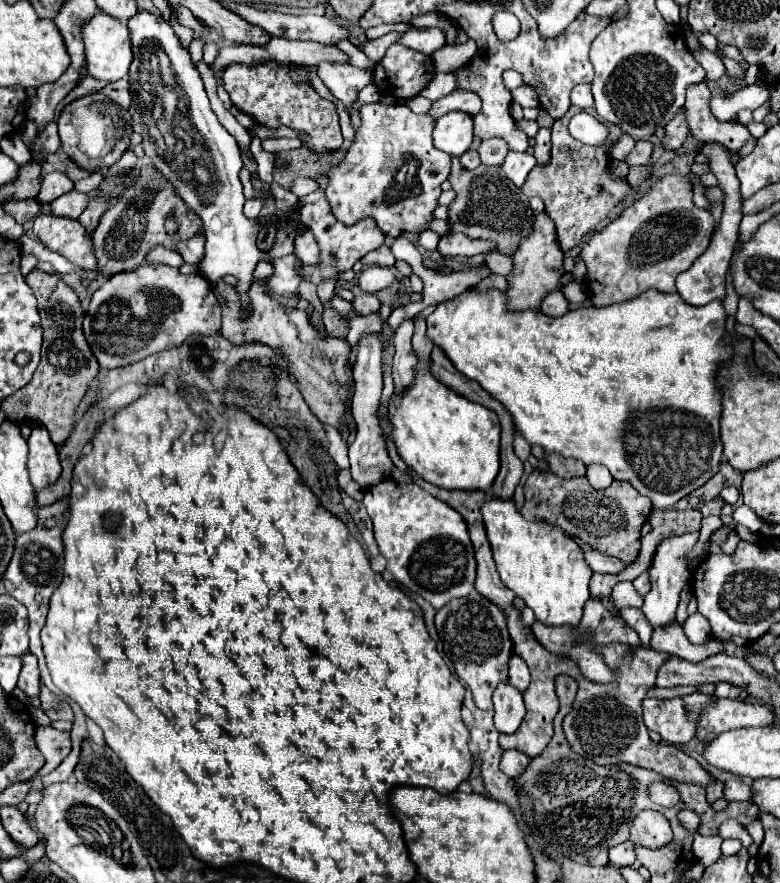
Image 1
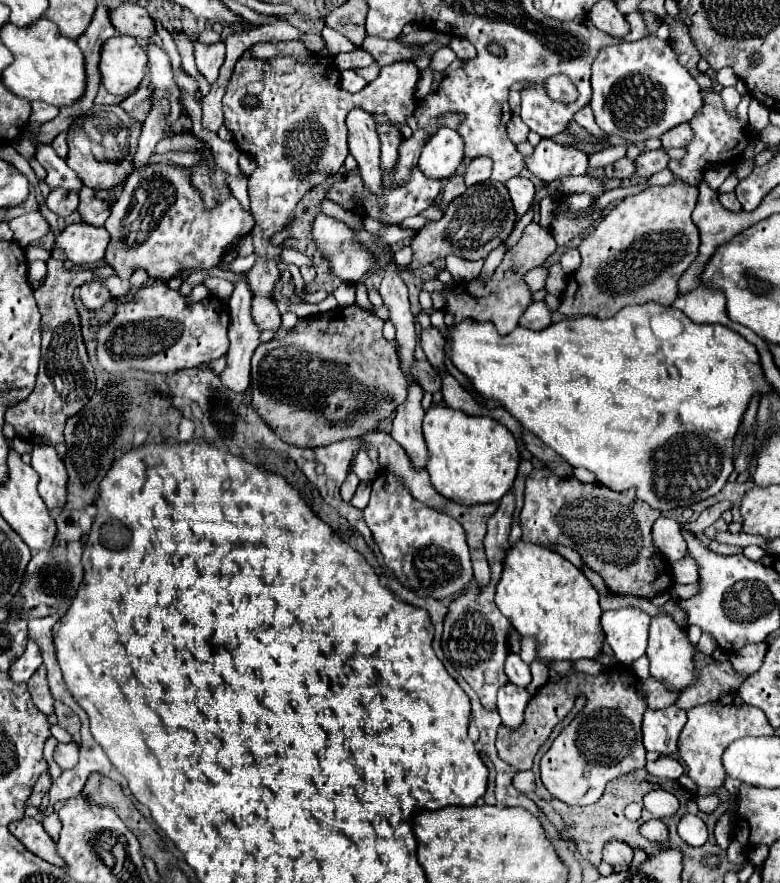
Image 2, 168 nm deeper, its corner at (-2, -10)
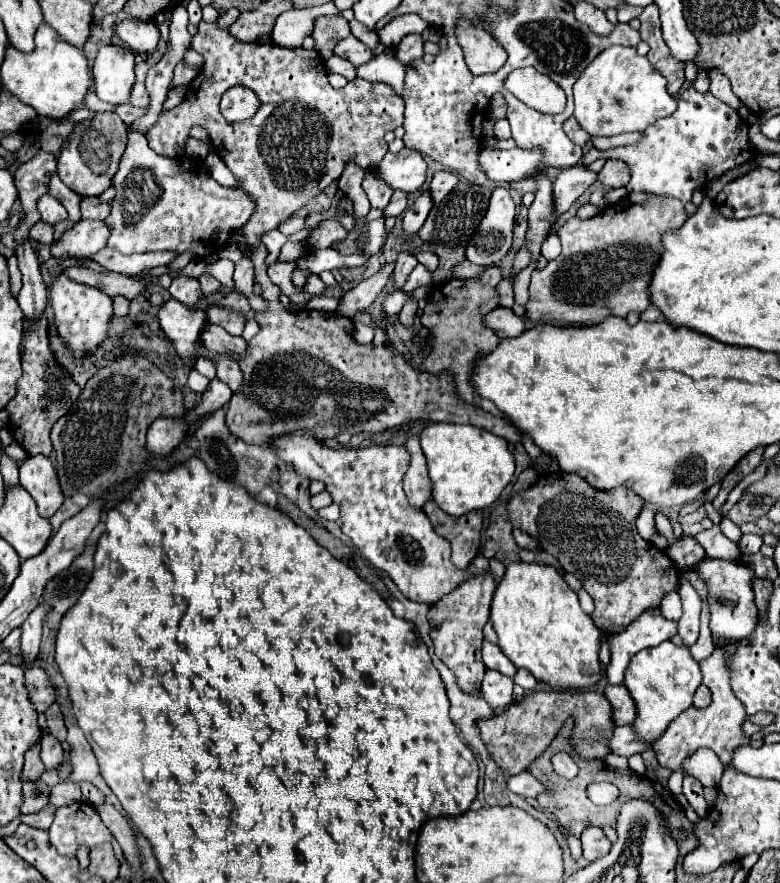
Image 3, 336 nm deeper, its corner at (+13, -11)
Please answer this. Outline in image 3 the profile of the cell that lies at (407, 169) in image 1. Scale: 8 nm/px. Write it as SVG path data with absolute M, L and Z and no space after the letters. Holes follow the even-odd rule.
M395 191L391 197L391 203L385 209L385 217L397 217L405 211L405 207L407 207L407 193Z

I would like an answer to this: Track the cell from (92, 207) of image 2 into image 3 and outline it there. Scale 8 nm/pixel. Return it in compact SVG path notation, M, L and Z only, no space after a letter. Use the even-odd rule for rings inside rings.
M85 197L81 201L81 215L85 219L105 219L109 211L111 211L109 203L101 201L99 197Z

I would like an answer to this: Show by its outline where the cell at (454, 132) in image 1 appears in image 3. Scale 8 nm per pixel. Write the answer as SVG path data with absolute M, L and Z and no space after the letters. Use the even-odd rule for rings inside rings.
M409 147L401 149L395 155L387 151L387 155L375 167L377 177L381 177L387 183L387 187L405 193L421 189L421 185L425 183L425 171L427 163L423 161L423 155Z

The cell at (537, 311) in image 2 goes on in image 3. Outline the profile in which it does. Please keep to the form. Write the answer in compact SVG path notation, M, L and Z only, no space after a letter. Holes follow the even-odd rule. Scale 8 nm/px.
M495 307L489 311L489 315L485 315L485 327L493 329L499 339L509 339L523 333L523 319L517 317L511 309Z

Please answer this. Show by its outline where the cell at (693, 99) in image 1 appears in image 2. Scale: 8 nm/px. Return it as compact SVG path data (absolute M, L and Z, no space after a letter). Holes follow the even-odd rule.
M688 122L668 130L666 134L662 134L662 146L664 148L684 148L688 144L688 138L692 138L692 128L688 126Z

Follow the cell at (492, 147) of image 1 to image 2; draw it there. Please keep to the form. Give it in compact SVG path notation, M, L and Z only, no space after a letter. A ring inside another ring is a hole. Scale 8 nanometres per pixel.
M474 158L472 164L470 164L470 166L466 168L466 172L464 172L466 186L484 182L484 180L490 178L490 174L492 174L492 160L490 160L490 158Z

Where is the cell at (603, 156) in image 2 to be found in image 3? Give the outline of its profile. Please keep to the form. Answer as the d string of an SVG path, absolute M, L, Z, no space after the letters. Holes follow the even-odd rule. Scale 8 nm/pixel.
M693 87L679 95L679 107L673 115L657 119L647 131L643 131L641 143L631 147L617 147L609 151L587 149L583 155L583 165L595 159L621 159L633 161L631 175L641 175L641 185L629 185L629 193L645 191L653 195L671 195L681 203L689 203L695 189L705 189L705 185L729 169L753 159L755 151L747 137L749 125L737 115L733 107L719 101L713 93L699 93Z

